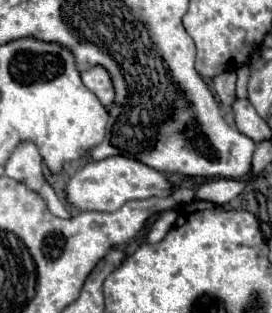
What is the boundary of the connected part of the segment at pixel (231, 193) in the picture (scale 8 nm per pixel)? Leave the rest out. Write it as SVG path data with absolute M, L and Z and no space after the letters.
M213 179L213 181L203 183L197 189L197 199L211 201L215 205L225 205L231 199L235 199L243 191L243 187L245 187L243 181L235 181L235 179Z

